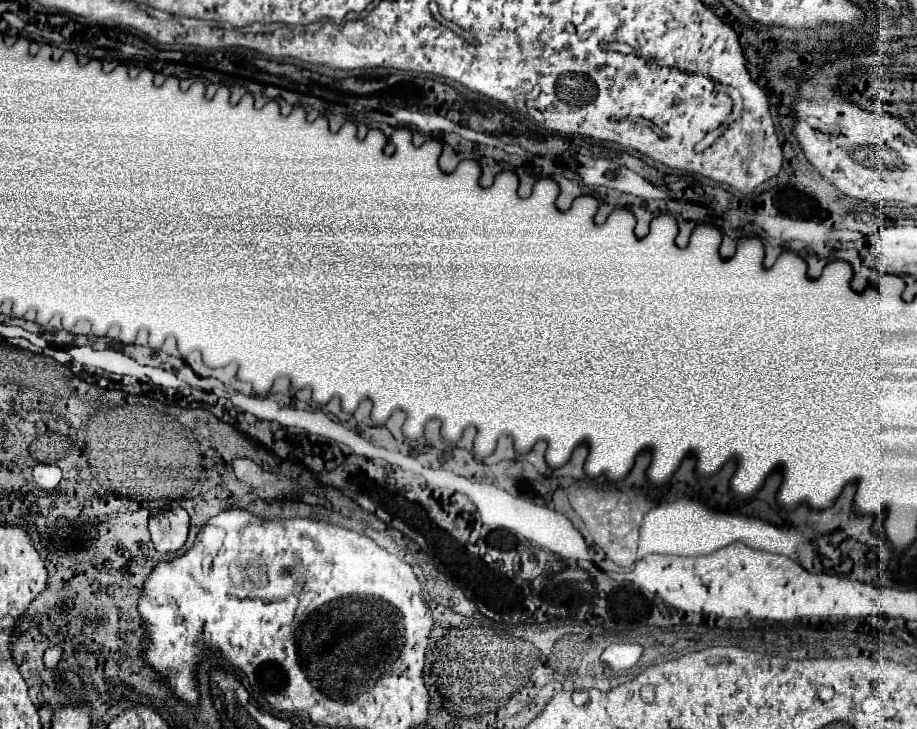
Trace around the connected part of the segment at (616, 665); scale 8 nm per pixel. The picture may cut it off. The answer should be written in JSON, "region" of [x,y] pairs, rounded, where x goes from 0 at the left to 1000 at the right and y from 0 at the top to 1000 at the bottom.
{"region":[[[689,881],[665,883],[656,894],[656,908],[663,911],[667,919],[683,919],[683,916],[689,916],[698,905],[700,894],[702,889],[698,883],[689,883]]]}

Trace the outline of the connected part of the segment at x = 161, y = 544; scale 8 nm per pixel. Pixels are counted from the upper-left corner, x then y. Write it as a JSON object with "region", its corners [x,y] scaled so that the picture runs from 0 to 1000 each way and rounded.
{"region":[[[185,691],[183,700],[177,697],[164,700],[161,727],[172,757],[196,754],[205,738],[205,722],[207,722],[205,702],[194,691]]]}

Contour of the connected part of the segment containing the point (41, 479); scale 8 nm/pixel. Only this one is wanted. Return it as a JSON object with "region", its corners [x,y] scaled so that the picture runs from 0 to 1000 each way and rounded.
{"region":[[[40,636],[36,642],[39,664],[49,672],[59,672],[68,657],[68,647],[60,636]]]}

